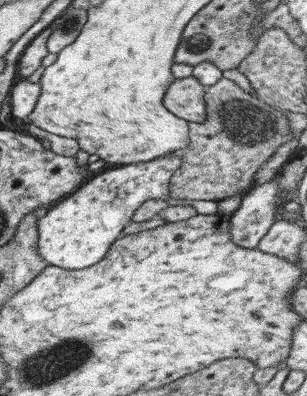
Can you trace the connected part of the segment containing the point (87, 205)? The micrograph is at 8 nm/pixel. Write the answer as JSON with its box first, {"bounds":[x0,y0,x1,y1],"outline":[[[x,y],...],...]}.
{"bounds":[36,154,216,270],"outline":[[[173,154],[155,158],[147,162],[139,162],[119,166],[106,170],[90,180],[85,181],[75,191],[61,198],[47,209],[47,212],[36,220],[36,252],[48,265],[57,266],[67,270],[82,270],[83,268],[97,263],[109,245],[120,237],[123,226],[130,221],[132,213],[146,200],[159,199],[167,205],[189,205],[195,209],[196,214],[201,216],[213,215],[216,211],[215,201],[203,201],[203,199],[173,199],[169,197],[168,181],[172,173],[179,169],[180,157]]]}

